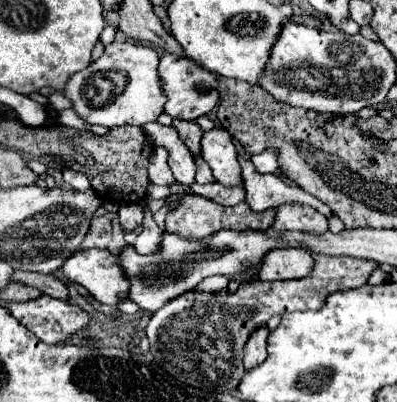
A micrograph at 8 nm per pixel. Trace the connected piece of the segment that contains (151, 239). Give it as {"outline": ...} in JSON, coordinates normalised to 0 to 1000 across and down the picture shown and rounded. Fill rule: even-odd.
{"outline":[[[370,500],[355,505],[355,520],[360,520],[360,575],[355,575],[355,585],[340,595],[335,614],[345,619],[345,629],[370,634],[370,629],[390,629],[390,624],[401,619],[411,575],[390,560],[385,535],[380,535],[375,520],[370,520]]]}

